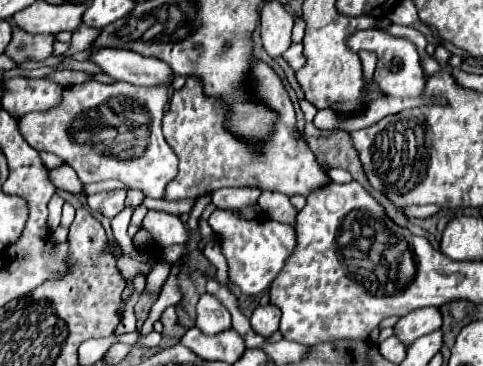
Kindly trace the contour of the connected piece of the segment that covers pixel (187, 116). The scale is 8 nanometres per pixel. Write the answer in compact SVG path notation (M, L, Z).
M254 59L252 73L254 95L260 95L260 99L276 109L280 115L274 137L264 145L246 145L226 133L222 105L202 93L202 83L196 77L188 77L186 87L174 91L168 115L164 115L162 121L164 137L180 159L180 171L166 187L168 201L178 201L186 197L196 199L220 187L256 187L260 191L278 191L284 195L308 197L314 189L330 181L326 173L318 167L316 157L308 149L306 141L302 141L300 133L296 131L294 107L280 77L260 59Z

